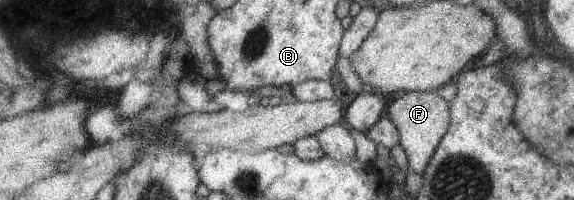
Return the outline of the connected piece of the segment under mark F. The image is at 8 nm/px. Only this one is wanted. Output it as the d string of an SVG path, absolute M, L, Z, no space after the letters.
M413 90L393 101L387 107L386 114L399 129L401 146L406 153L408 165L422 178L443 137L450 130L452 118L450 103L439 90Z

